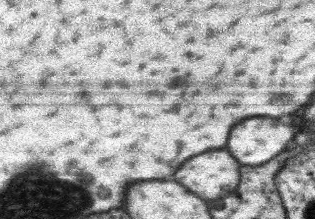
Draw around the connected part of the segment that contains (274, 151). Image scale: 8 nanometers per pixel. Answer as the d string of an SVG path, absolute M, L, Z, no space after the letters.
M246 119L230 133L226 149L244 166L260 166L276 158L293 141L294 127L278 119Z

